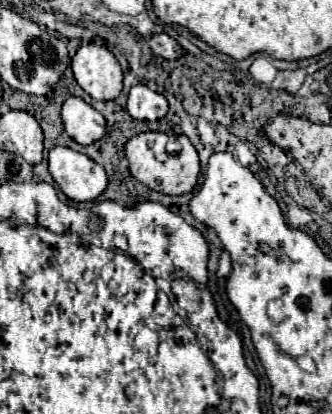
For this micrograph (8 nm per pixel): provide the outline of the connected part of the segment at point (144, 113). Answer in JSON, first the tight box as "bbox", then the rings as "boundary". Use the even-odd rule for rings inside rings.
{"bbox":[128,84,168,120],"boundary":[[[144,84],[132,86],[128,94],[128,114],[134,120],[160,120],[168,112],[168,102],[162,94],[150,90]]]}

